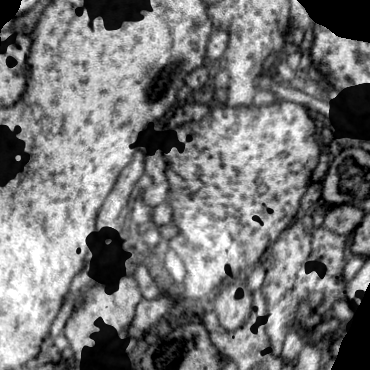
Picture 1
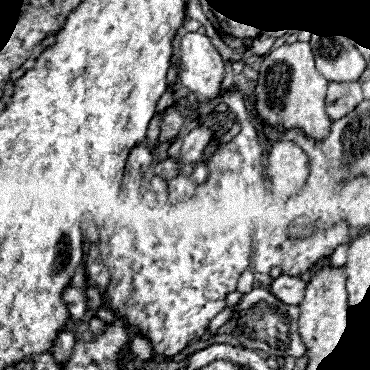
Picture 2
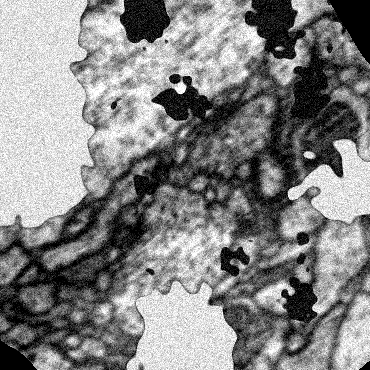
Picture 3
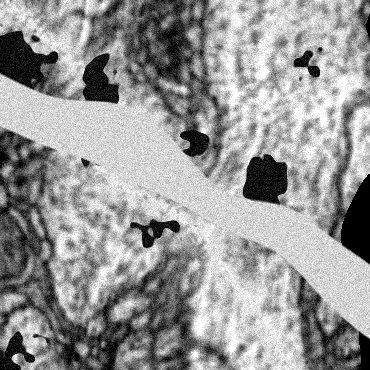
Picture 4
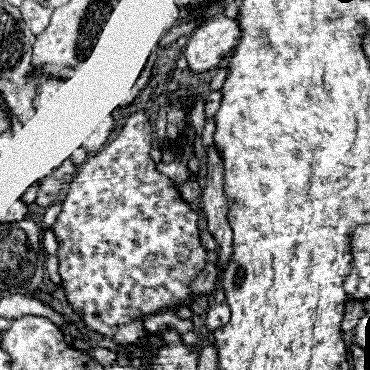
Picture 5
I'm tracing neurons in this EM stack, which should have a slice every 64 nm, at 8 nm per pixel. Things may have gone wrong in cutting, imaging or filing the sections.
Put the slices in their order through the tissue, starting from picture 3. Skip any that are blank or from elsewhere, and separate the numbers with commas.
3, 4, 5, 2, 1

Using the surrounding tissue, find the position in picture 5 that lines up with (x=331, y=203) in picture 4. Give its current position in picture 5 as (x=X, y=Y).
(x=336, y=298)

